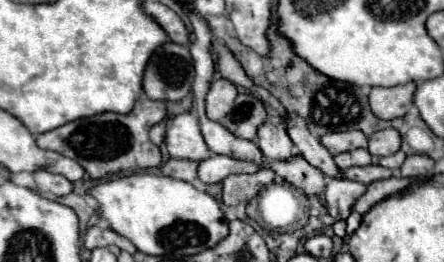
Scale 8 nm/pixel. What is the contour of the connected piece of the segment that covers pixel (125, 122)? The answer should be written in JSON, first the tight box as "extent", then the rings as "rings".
{"extent":[36,97,168,179],"rings":[[[142,97],[136,101],[134,109],[128,115],[102,113],[102,115],[78,119],[38,135],[36,143],[40,149],[50,149],[78,161],[92,179],[104,179],[116,171],[152,169],[162,163],[162,155],[160,149],[148,139],[148,131],[152,125],[158,125],[166,115],[168,111],[164,101],[150,101]]]}

